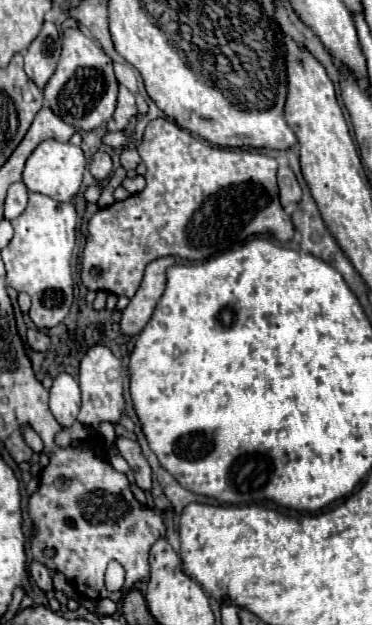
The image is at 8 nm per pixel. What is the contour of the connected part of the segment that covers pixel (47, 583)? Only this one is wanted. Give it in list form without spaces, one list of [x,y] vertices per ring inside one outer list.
[[[31,562],[29,566],[29,572],[31,572],[31,578],[35,580],[35,584],[43,590],[43,592],[51,592],[53,590],[53,576],[55,576],[55,570],[41,564],[41,562]]]

